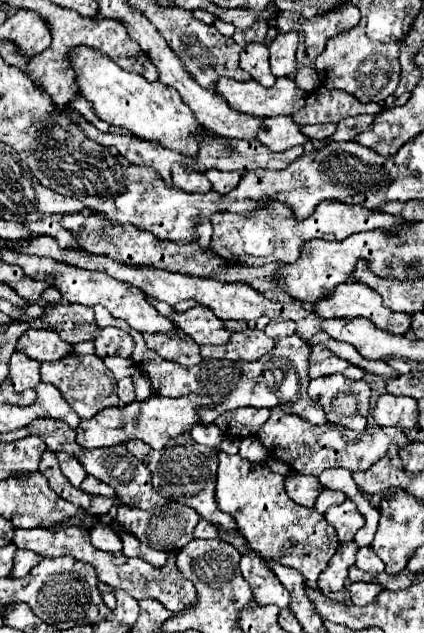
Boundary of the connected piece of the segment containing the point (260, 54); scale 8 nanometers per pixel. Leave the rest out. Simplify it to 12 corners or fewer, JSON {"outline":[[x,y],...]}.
{"outline":[[246,44],[240,68],[256,82],[272,86],[266,44]]}

